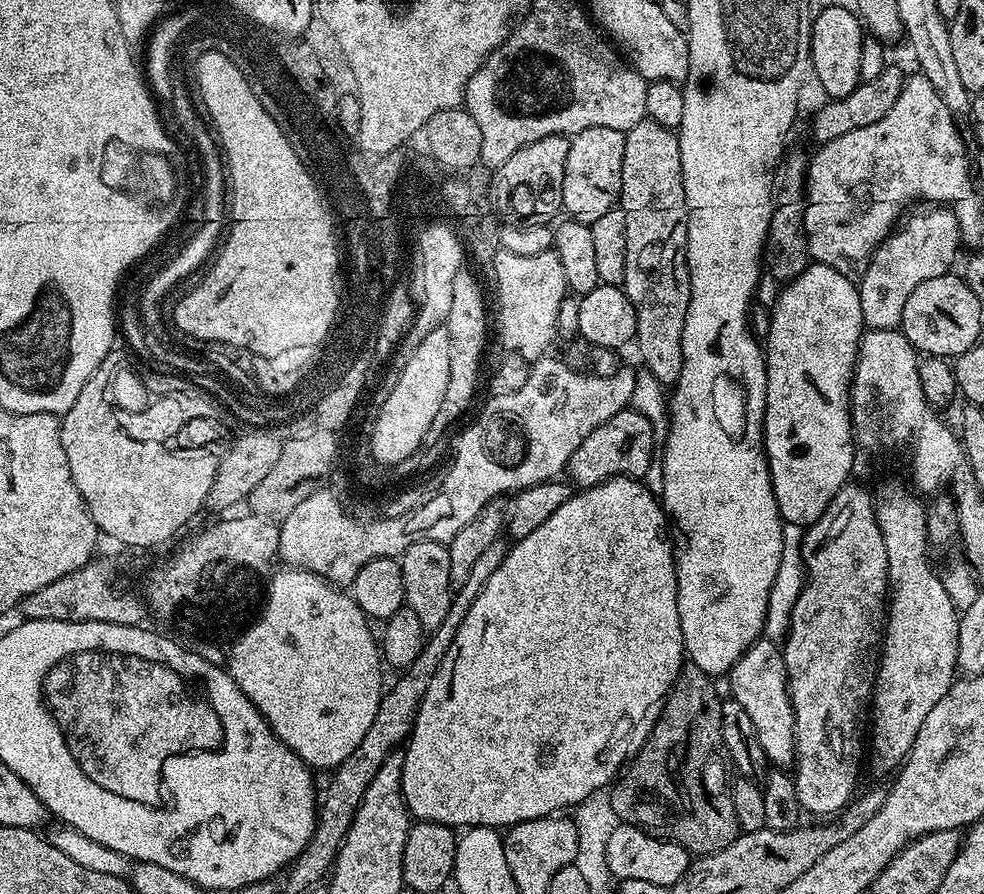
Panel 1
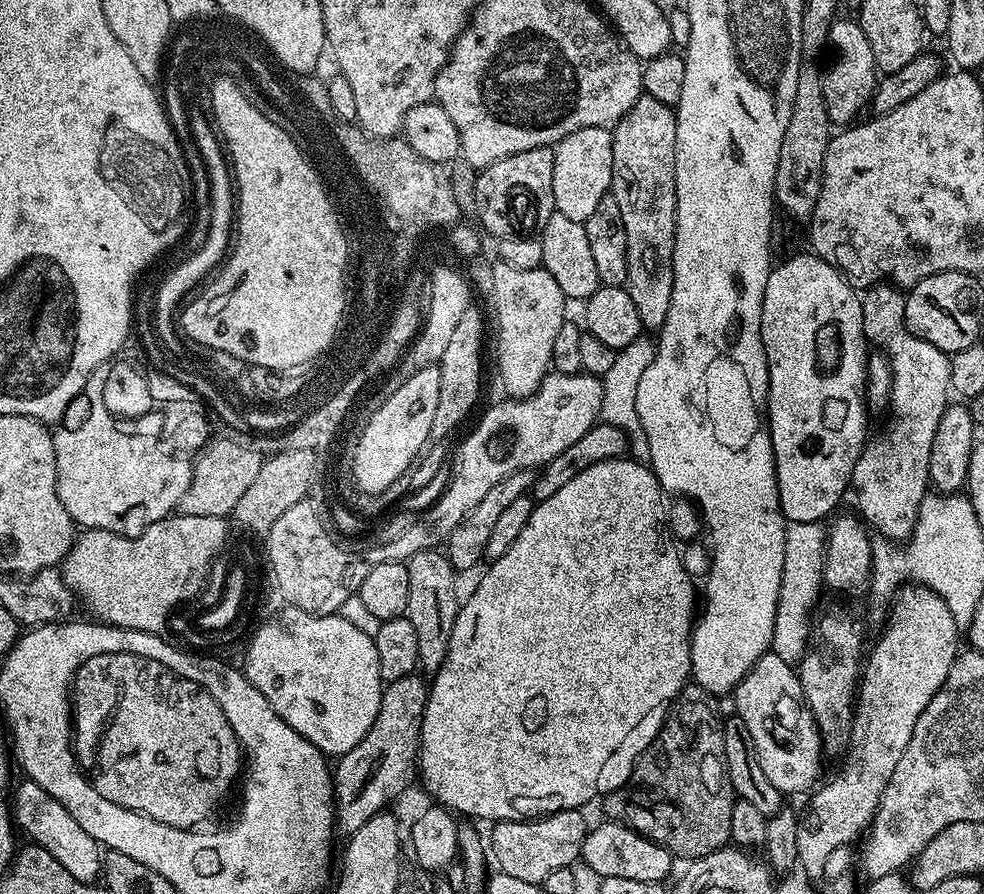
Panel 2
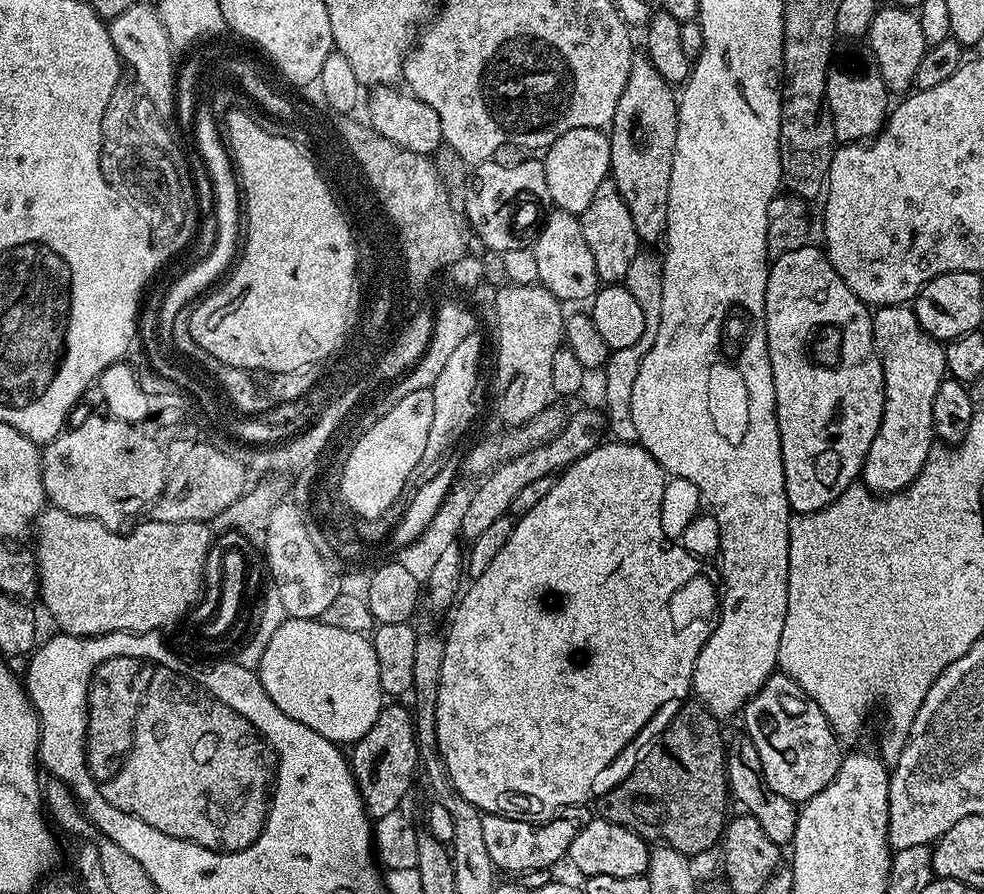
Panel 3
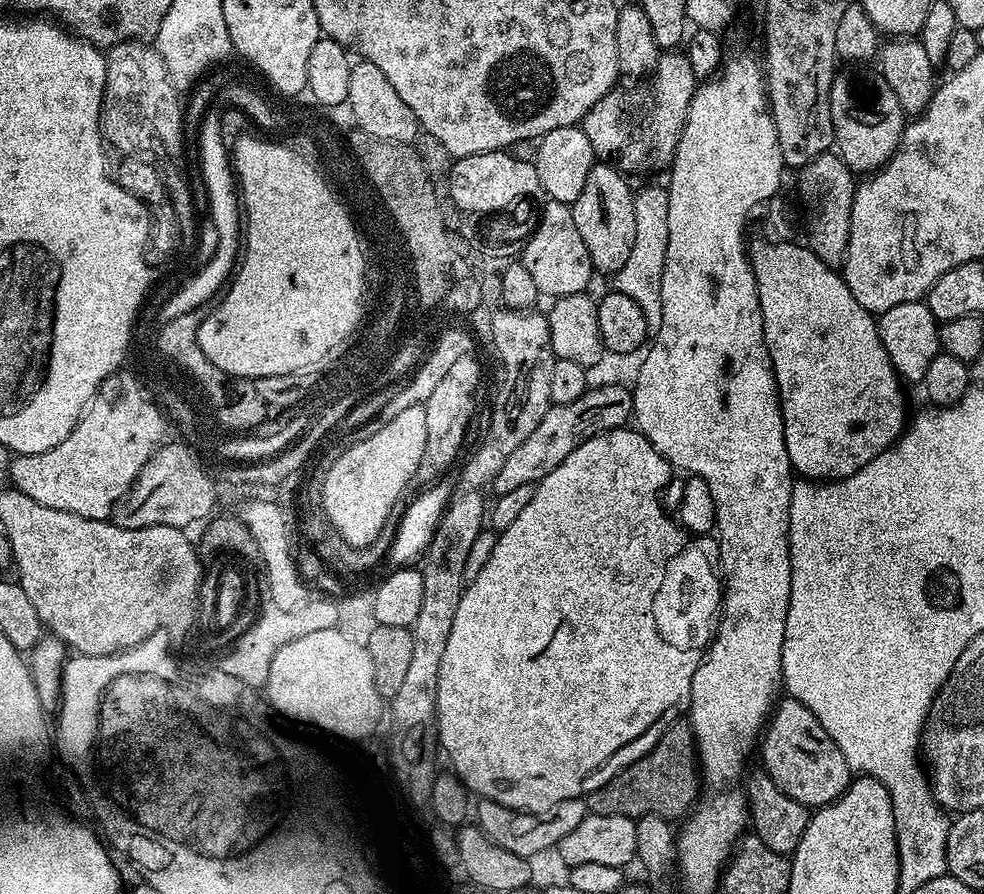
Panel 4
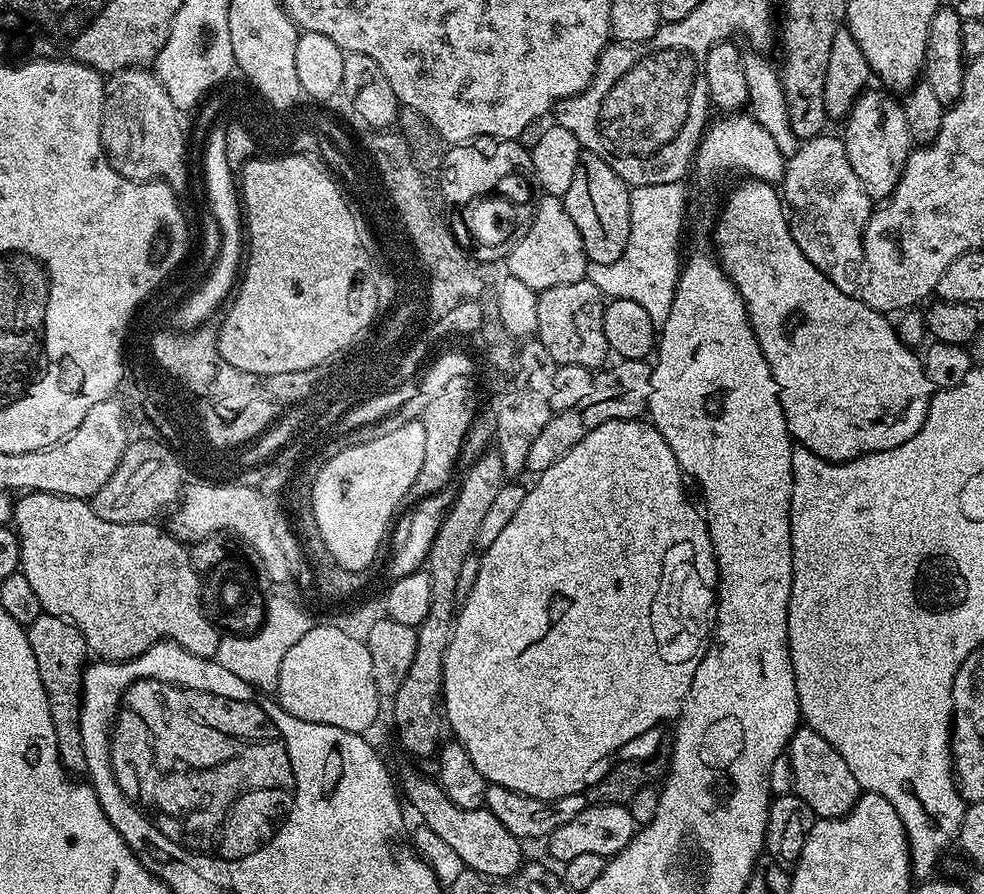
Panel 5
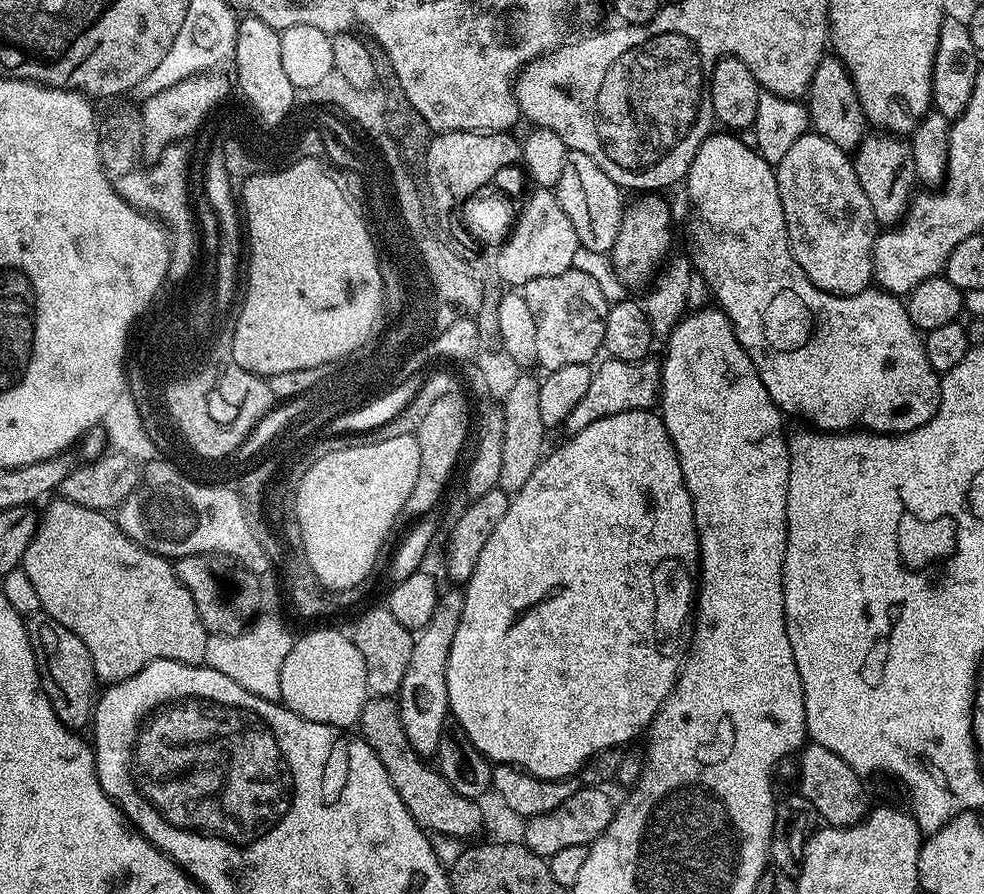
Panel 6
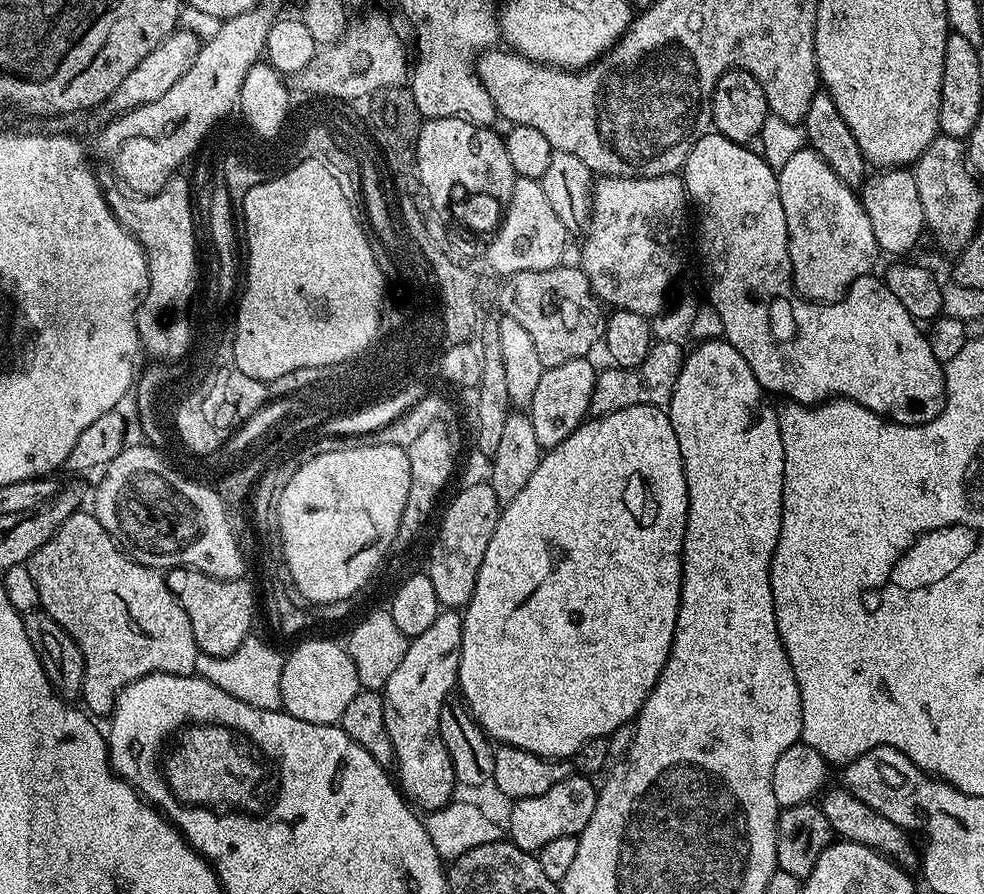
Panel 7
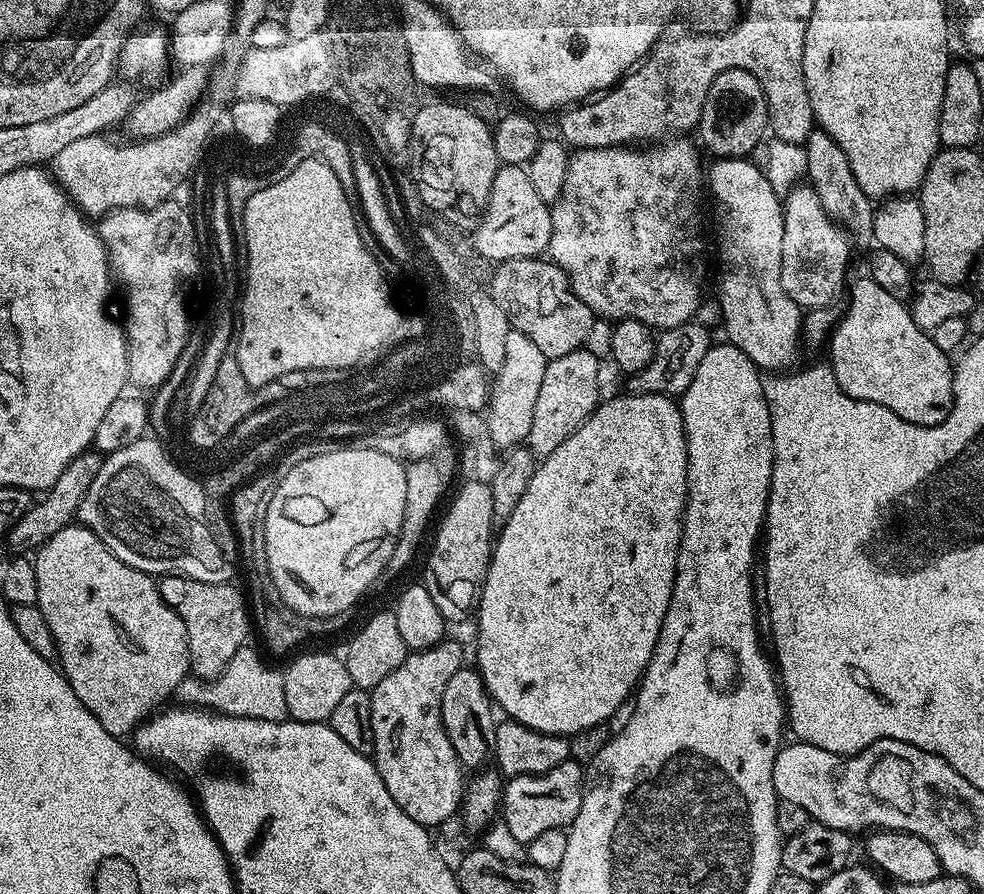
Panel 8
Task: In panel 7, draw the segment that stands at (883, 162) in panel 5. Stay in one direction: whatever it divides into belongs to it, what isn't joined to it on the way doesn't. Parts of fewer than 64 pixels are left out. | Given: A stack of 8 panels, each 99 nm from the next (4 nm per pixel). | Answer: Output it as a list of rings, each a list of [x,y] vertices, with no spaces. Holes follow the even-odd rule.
[[[888,166],[877,176],[869,175],[862,188],[862,201],[865,210],[869,214],[871,229],[874,232],[874,238],[877,240],[877,246],[881,253],[889,252],[892,258],[900,258],[903,252],[908,252],[920,240],[920,235],[925,235],[926,225],[924,223],[924,211],[922,210],[922,198],[918,198],[918,186],[916,177],[907,167]]]

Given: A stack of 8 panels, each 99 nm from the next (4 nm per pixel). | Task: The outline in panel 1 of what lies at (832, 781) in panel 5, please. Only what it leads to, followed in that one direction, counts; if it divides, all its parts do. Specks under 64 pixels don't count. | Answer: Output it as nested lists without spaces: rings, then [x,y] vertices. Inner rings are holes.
[[[767,638],[754,641],[746,650],[746,654],[738,658],[732,671],[727,673],[727,680],[732,687],[731,699],[745,708],[769,765],[791,765],[796,759],[796,719],[792,699],[788,697],[788,675],[781,645]]]

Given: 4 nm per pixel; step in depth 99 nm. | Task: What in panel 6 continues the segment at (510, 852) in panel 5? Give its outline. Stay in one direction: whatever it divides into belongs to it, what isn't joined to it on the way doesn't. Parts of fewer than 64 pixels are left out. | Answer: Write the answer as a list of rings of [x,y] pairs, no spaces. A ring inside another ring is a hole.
[[[372,696],[360,715],[358,732],[362,739],[378,754],[378,762],[386,766],[390,784],[410,812],[411,816],[425,831],[444,834],[459,840],[466,840],[483,829],[484,818],[475,799],[458,794],[441,773],[425,757],[410,746],[406,730],[402,730],[400,705],[387,696]]]

